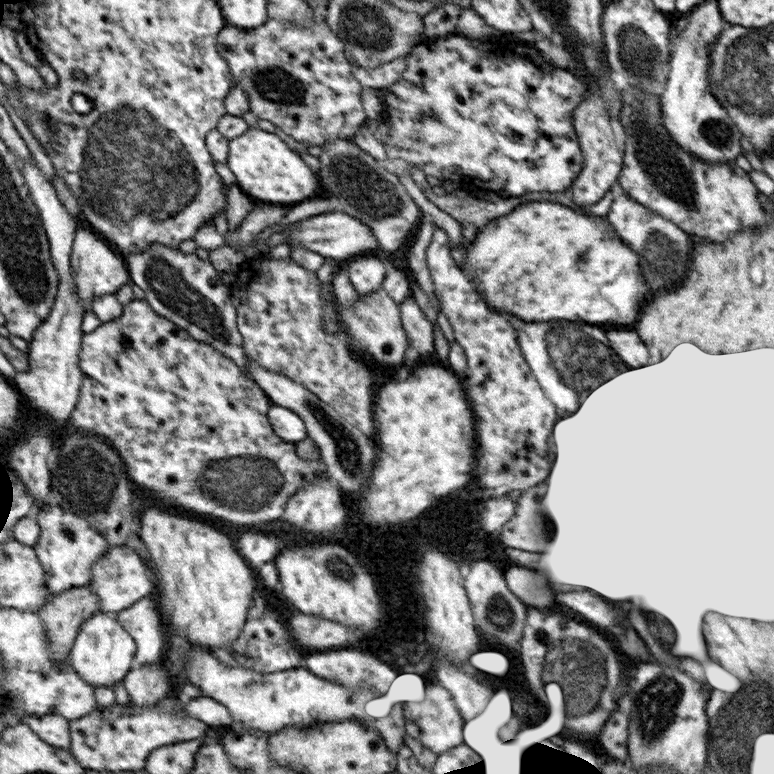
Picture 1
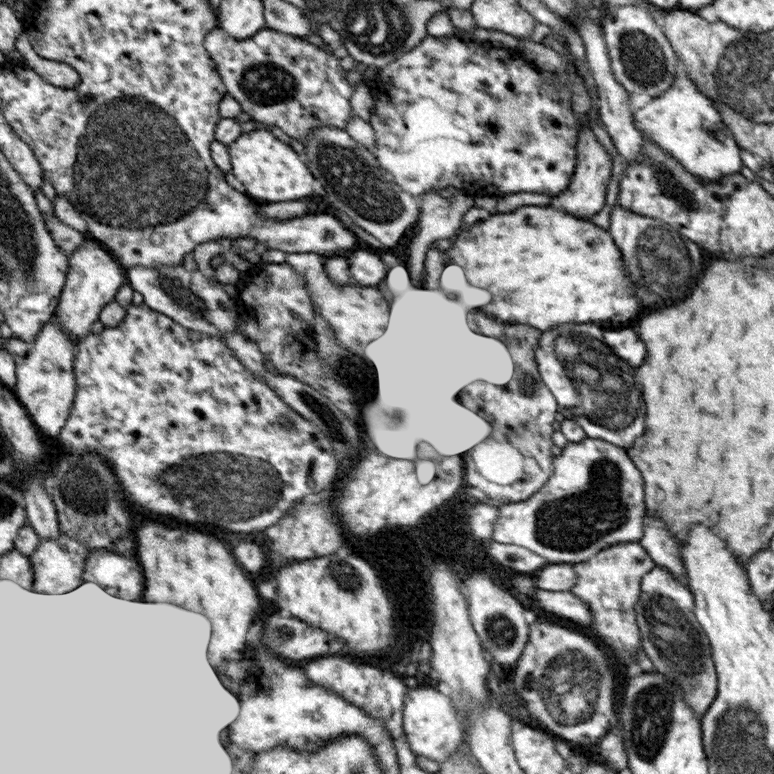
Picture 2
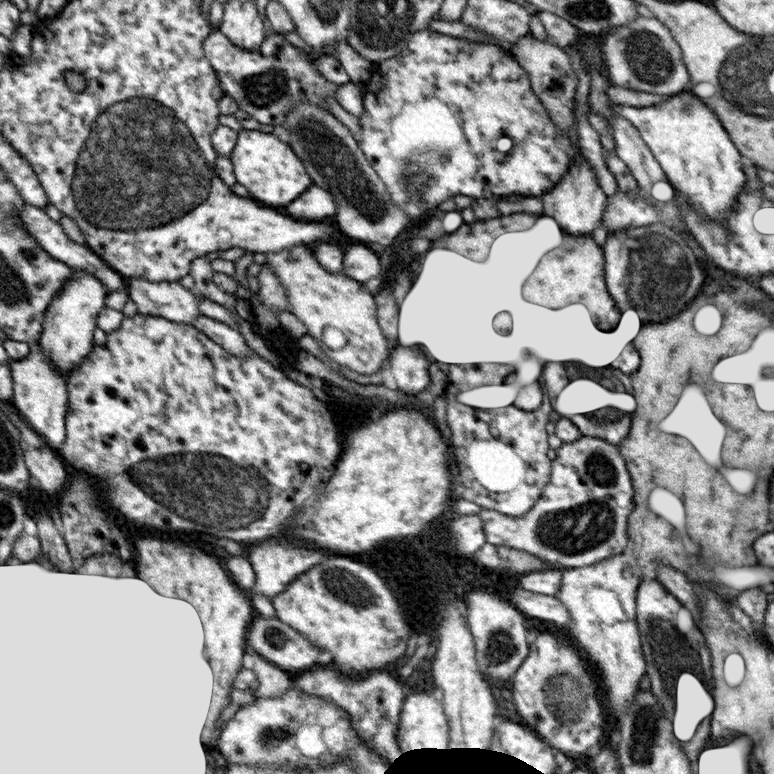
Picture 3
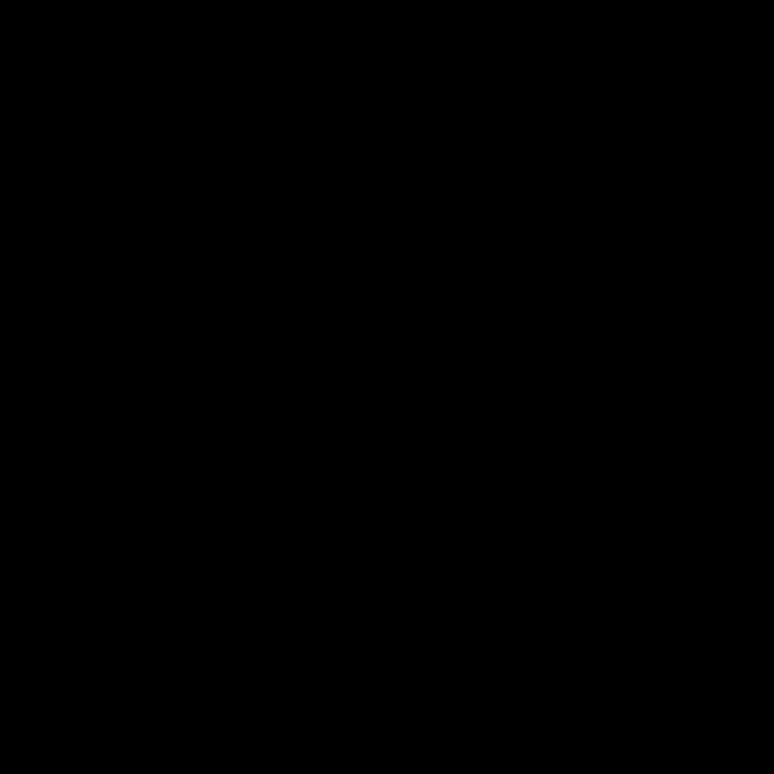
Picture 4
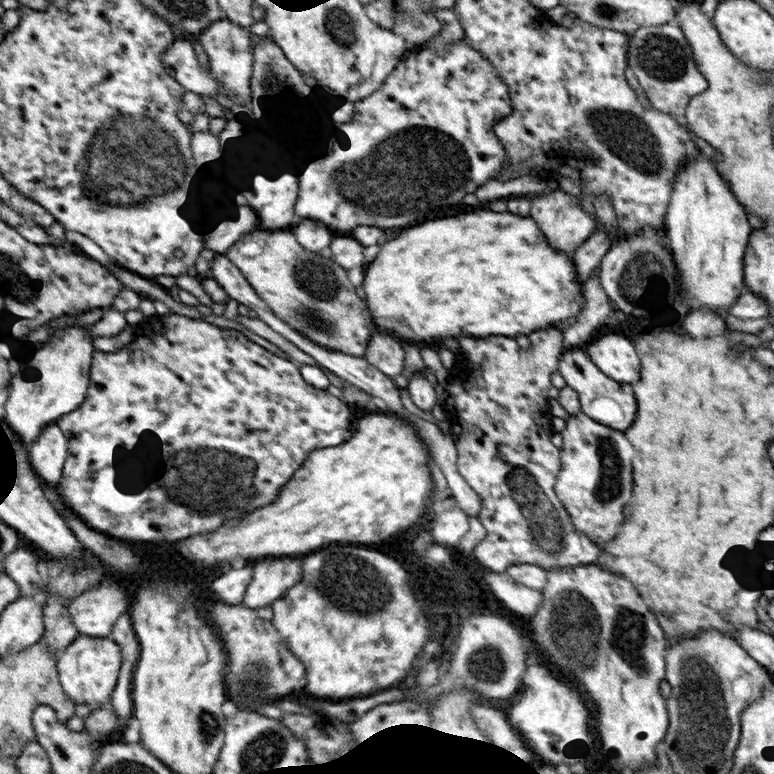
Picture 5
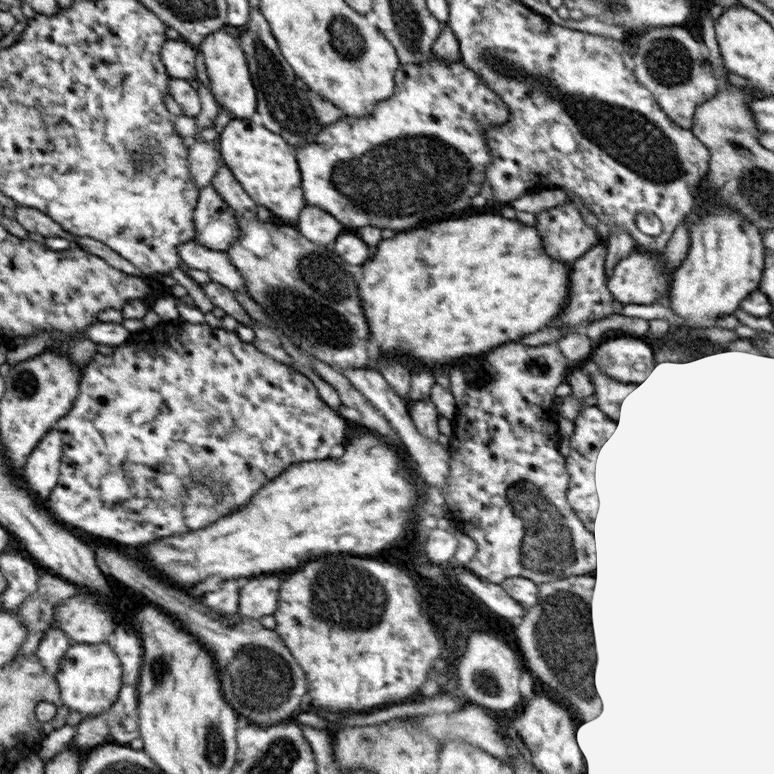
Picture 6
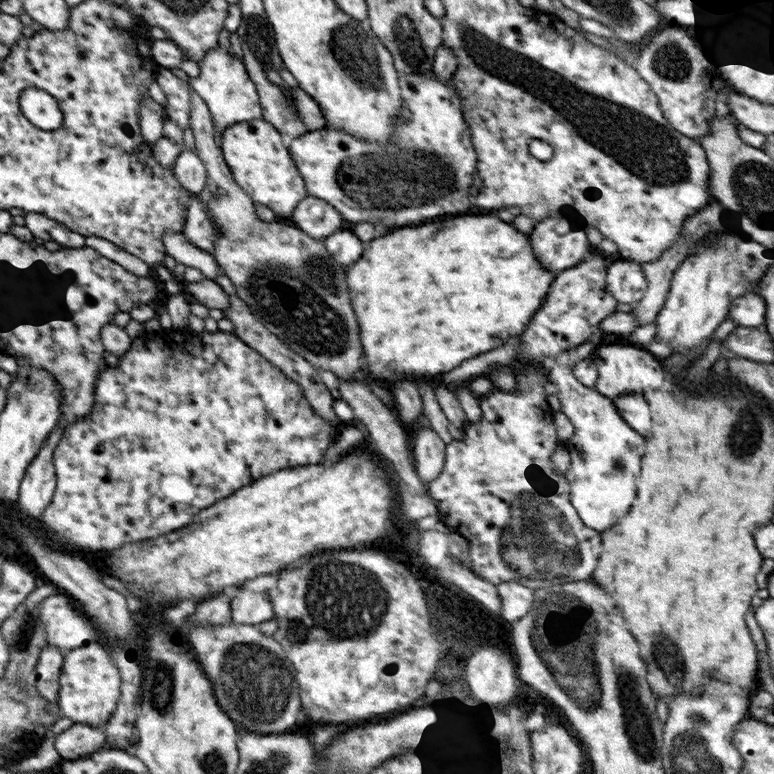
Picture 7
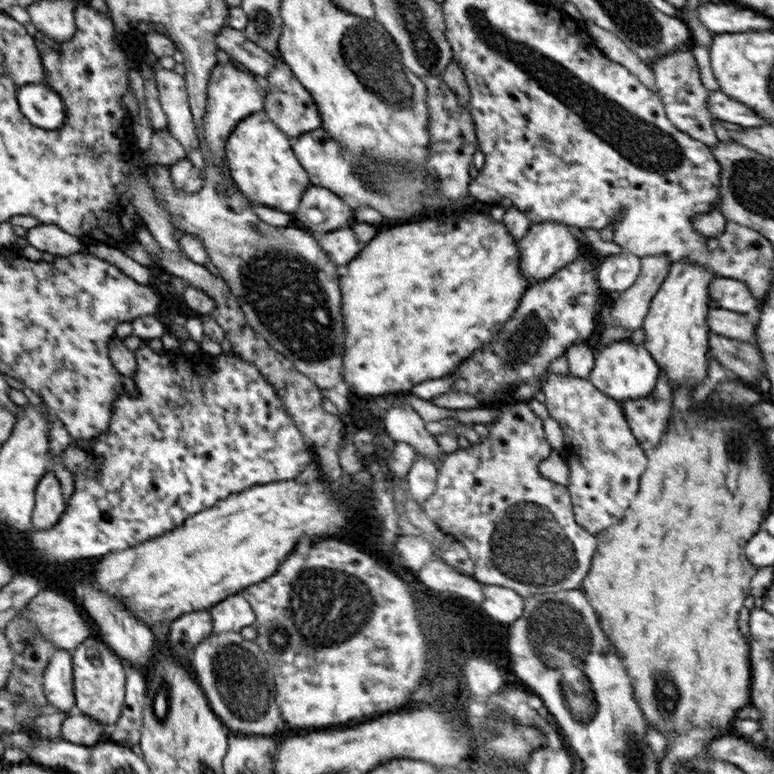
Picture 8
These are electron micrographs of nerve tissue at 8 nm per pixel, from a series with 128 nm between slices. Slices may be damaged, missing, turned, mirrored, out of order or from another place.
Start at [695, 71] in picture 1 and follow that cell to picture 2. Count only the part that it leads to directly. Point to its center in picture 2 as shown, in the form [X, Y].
[682, 120]

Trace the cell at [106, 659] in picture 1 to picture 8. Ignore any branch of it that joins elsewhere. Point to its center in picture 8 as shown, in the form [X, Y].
[100, 676]

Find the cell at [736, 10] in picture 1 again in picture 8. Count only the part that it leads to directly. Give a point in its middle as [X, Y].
[756, 68]

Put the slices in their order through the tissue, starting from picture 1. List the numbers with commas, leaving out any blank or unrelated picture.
1, 2, 3, 5, 6, 7, 8

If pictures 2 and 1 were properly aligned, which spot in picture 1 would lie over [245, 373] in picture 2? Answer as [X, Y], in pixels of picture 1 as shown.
[245, 373]

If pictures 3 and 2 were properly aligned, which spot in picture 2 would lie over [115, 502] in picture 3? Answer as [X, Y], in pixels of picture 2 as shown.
[113, 503]

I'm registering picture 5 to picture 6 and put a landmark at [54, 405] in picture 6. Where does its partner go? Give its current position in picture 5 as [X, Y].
[58, 406]

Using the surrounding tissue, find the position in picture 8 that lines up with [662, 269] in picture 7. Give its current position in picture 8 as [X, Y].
[657, 255]

